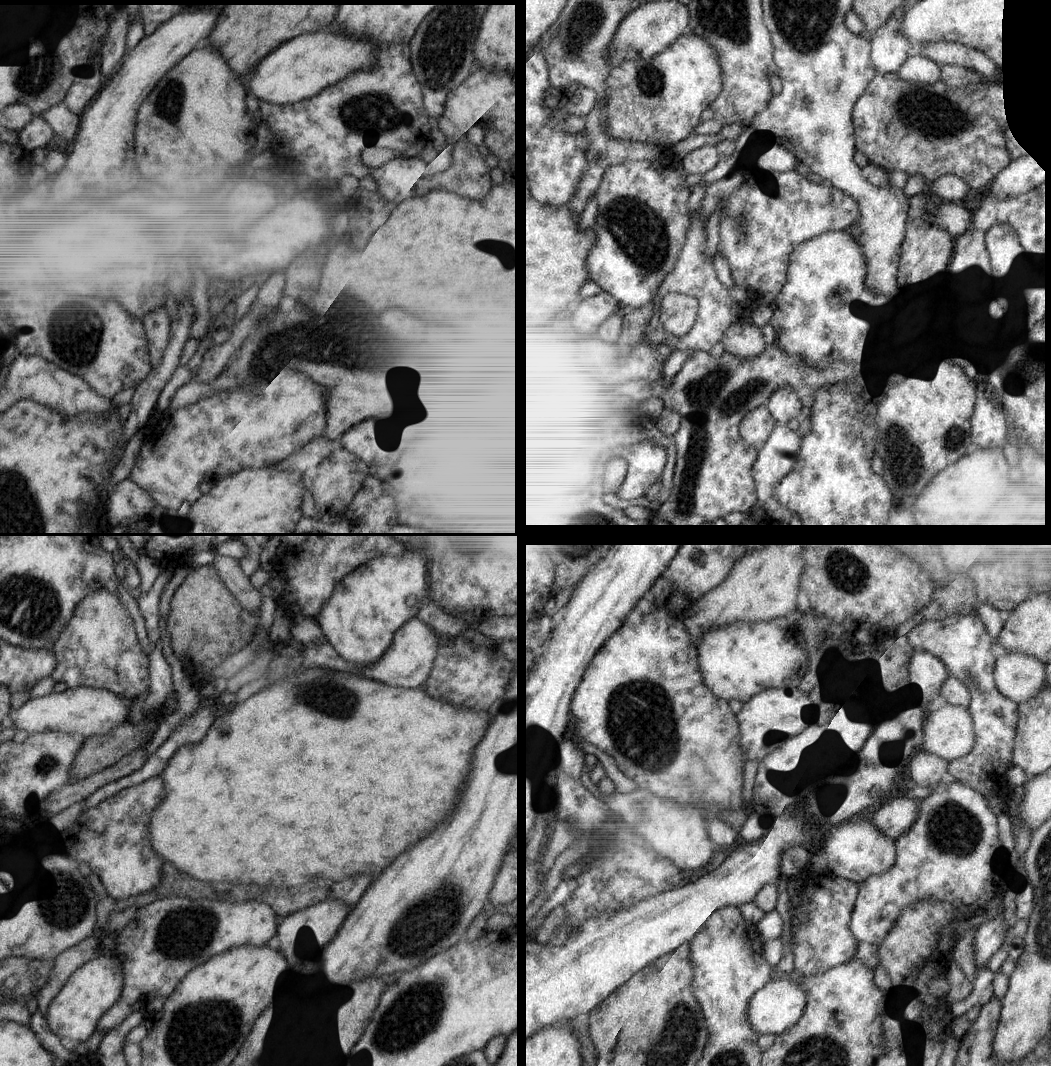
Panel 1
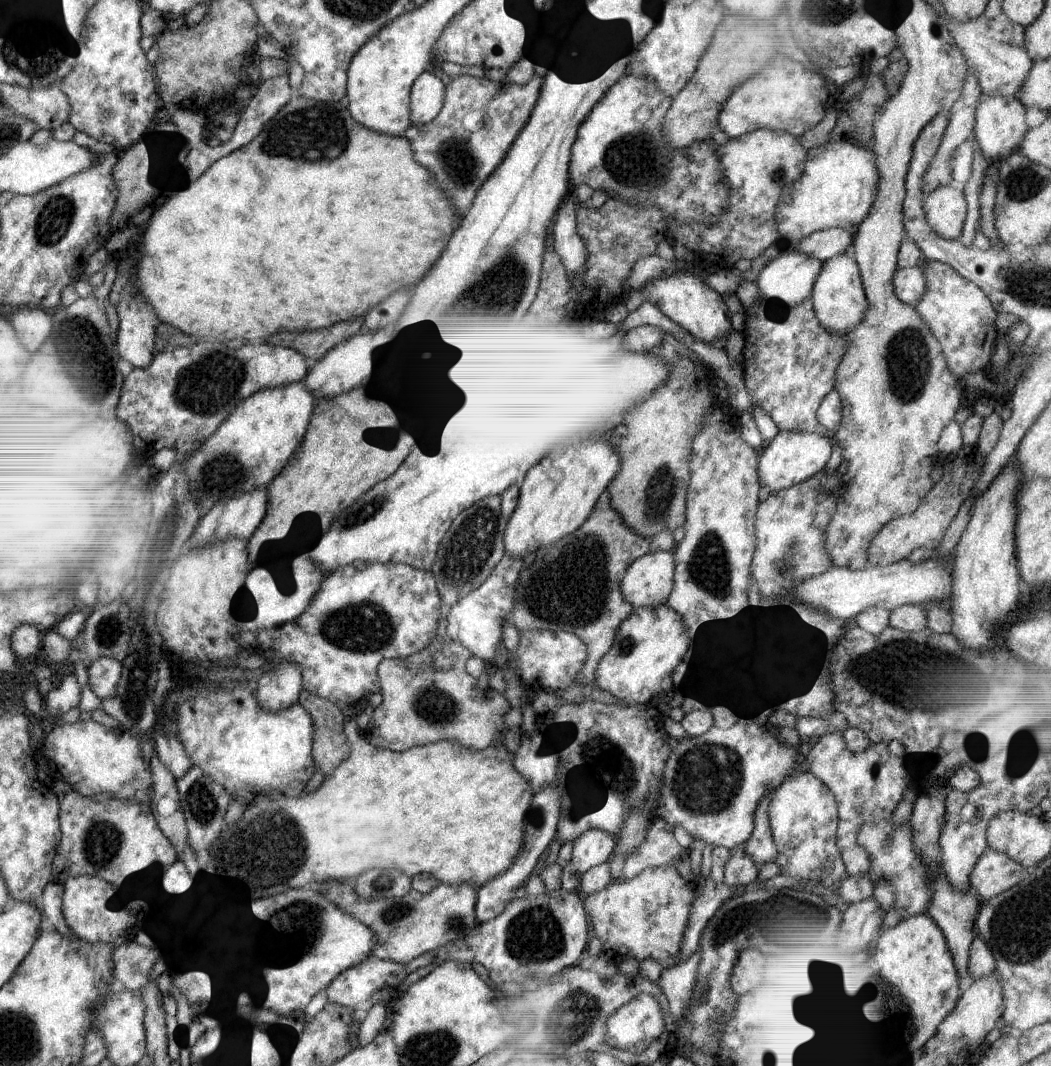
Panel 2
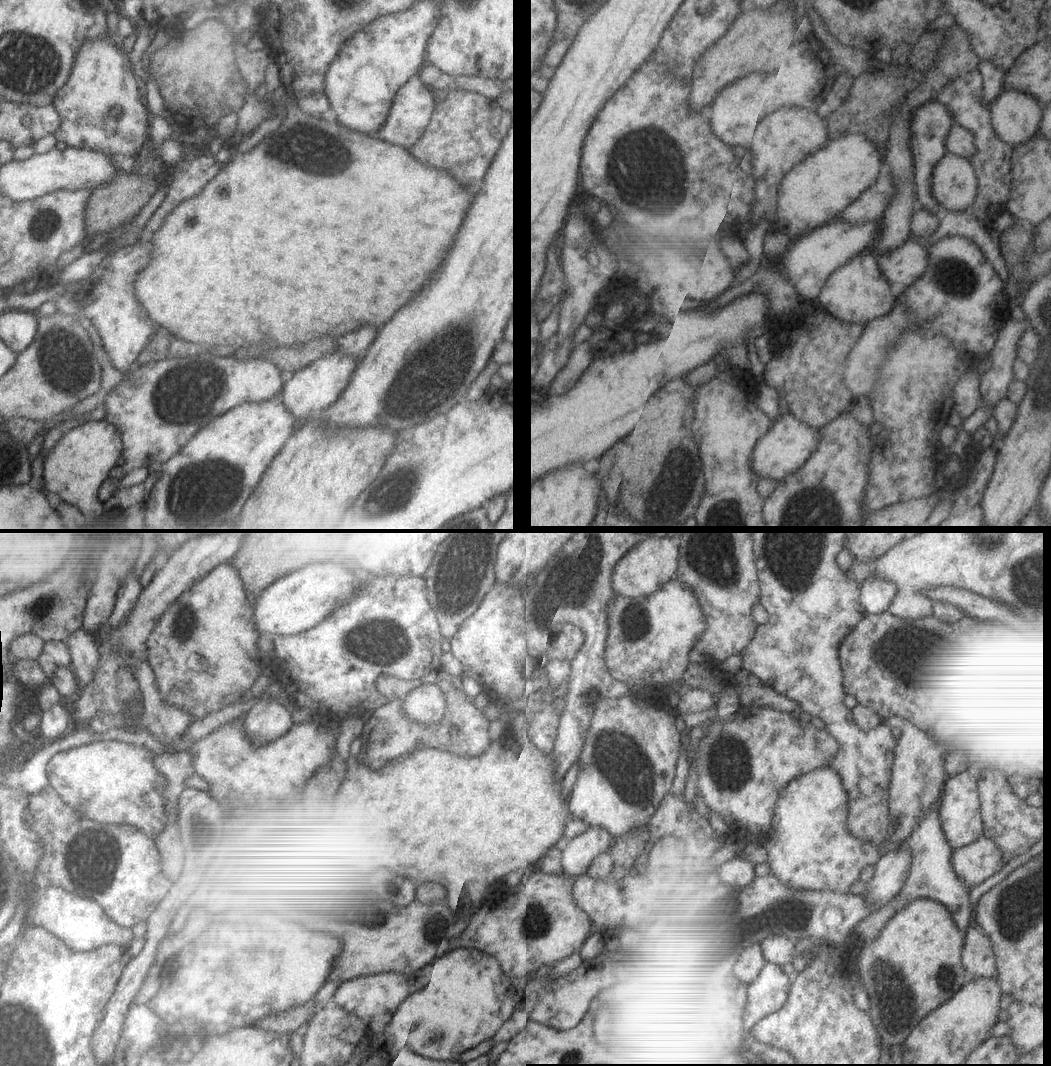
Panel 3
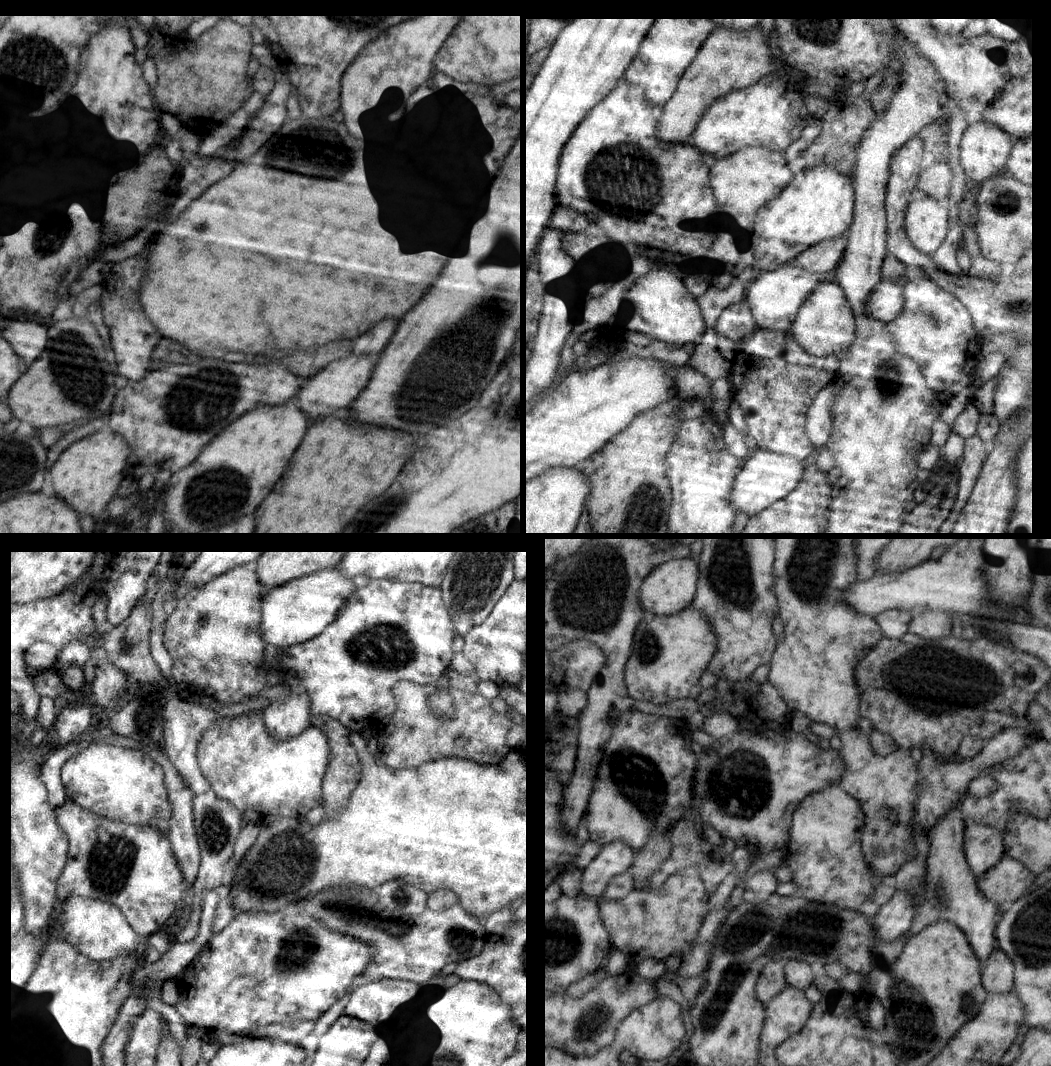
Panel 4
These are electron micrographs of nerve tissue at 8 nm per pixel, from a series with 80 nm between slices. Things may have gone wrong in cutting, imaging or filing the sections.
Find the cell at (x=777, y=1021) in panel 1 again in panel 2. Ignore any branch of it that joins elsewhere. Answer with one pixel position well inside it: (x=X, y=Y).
(x=792, y=458)

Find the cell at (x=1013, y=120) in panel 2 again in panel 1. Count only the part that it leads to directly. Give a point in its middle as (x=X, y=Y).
(x=1019, y=677)

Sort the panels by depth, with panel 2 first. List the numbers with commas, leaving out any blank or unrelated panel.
2, 4, 3, 1

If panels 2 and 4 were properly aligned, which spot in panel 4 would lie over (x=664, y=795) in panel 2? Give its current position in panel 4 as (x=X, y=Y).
(x=683, y=801)

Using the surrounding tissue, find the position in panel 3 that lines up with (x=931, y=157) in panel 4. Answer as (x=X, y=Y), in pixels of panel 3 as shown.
(x=960, y=118)

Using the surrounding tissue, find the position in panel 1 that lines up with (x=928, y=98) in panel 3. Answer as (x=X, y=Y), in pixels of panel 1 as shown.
(x=929, y=650)

